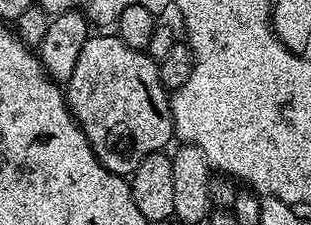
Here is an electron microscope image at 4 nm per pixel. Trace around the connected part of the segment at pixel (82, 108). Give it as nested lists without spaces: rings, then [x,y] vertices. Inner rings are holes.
[[[116,35],[87,37],[84,47],[80,47],[80,57],[76,59],[76,67],[72,70],[72,79],[64,83],[64,92],[70,114],[84,131],[96,159],[100,159],[108,171],[132,175],[143,159],[153,153],[163,152],[167,148],[165,145],[175,140],[170,110],[171,94],[162,86],[158,62],[149,52],[128,47],[128,43]]]

